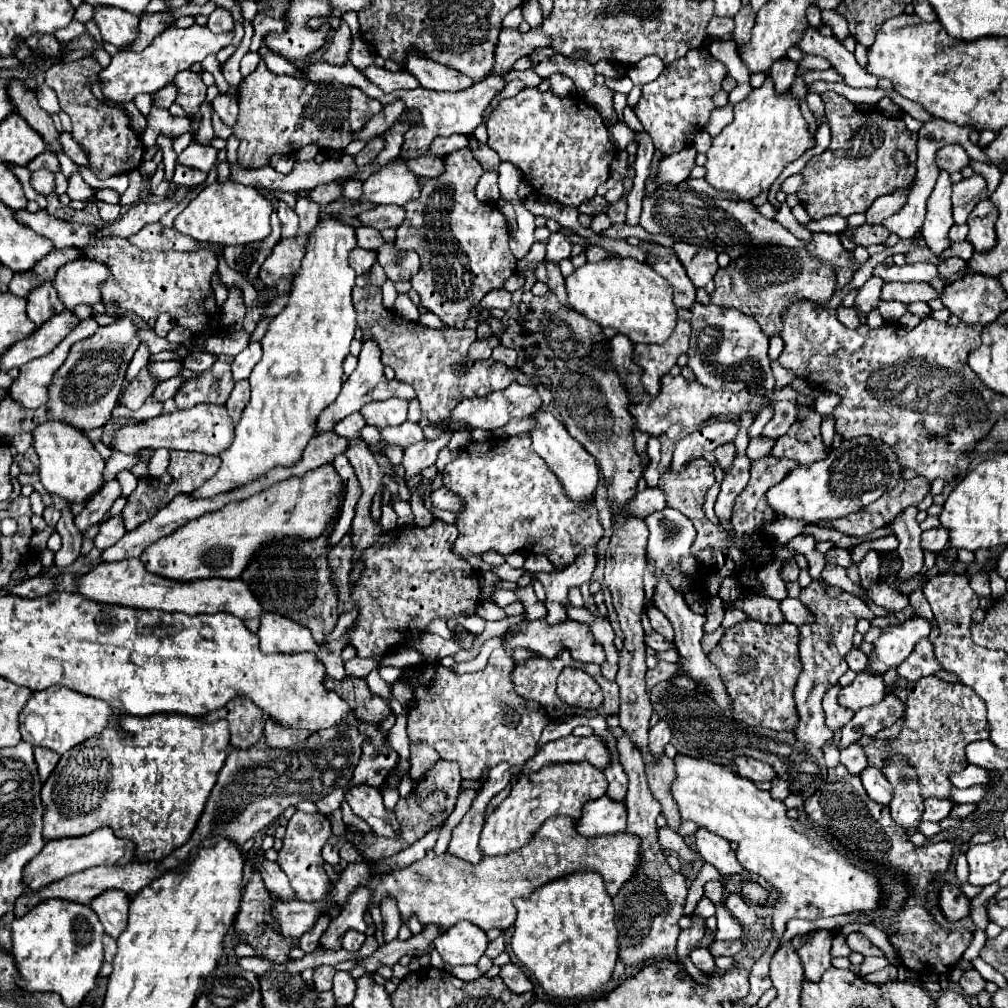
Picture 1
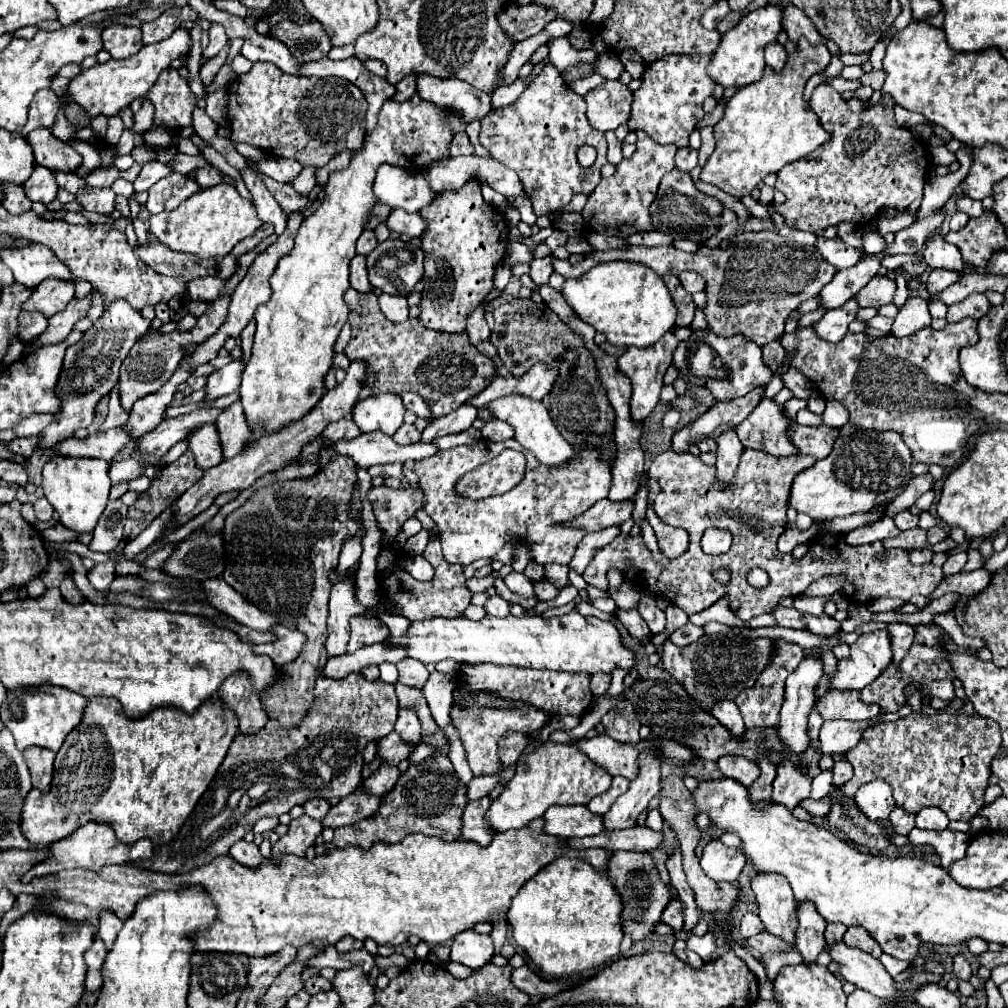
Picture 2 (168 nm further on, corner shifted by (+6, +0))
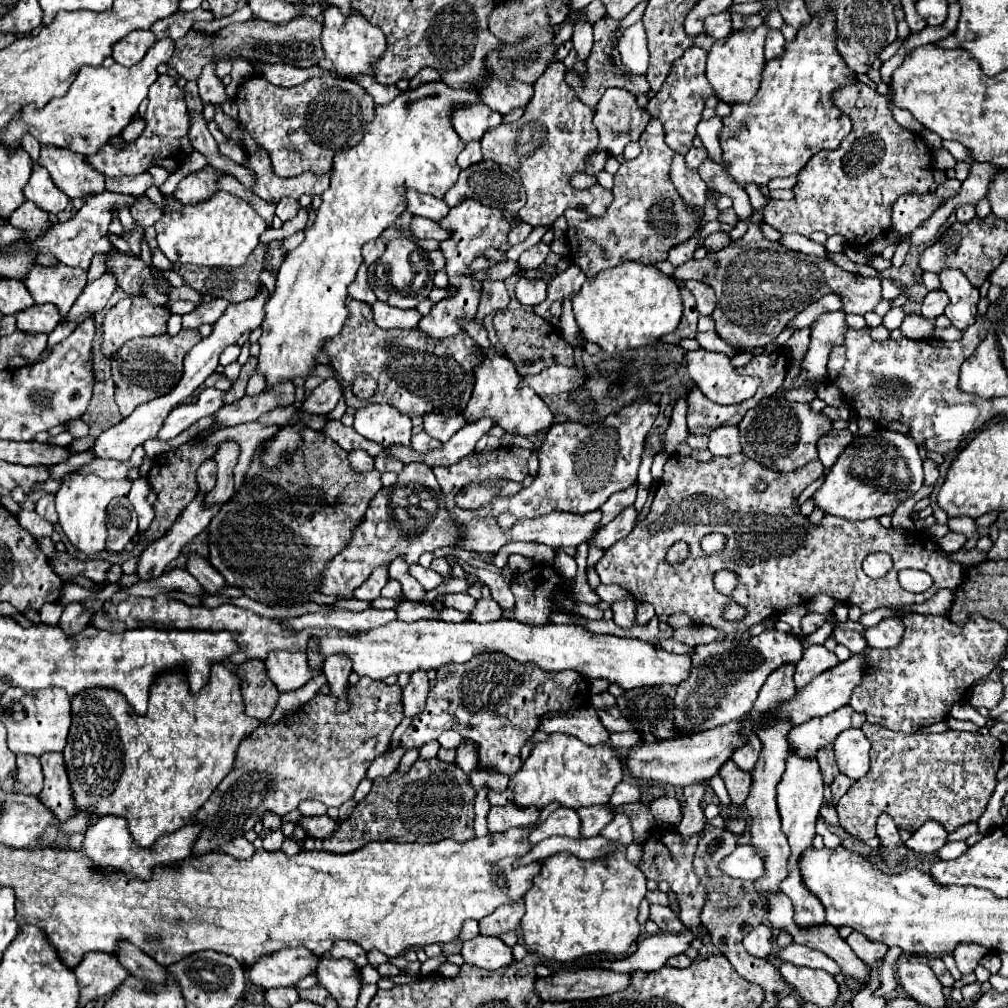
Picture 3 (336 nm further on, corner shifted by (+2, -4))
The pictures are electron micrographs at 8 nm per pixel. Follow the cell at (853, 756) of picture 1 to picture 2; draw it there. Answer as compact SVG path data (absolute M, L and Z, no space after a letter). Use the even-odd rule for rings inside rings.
M846 759L834 763L834 785L844 785L848 779L852 779L852 775L852 765Z

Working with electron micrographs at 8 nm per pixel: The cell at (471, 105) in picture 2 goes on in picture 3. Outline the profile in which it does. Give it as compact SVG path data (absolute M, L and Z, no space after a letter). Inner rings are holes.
M480 103L480 107L462 107L452 111L452 125L462 143L480 141L482 135L502 123L502 115Z

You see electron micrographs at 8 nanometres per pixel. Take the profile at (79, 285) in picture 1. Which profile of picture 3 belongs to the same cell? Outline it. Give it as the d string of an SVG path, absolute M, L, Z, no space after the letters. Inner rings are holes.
M32 305L28 311L20 311L16 315L16 327L28 335L38 333L52 333L54 327L60 323L60 313L52 305Z

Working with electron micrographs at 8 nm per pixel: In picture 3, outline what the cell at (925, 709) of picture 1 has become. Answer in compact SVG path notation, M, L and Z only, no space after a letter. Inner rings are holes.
M864 723L862 733L872 743L870 749L870 771L858 779L850 791L840 799L836 813L840 817L842 829L846 829L850 835L868 841L876 835L876 821L882 813L888 813L894 823L904 831L916 831L926 821L938 821L948 833L956 831L960 825L978 821L978 817L984 813L994 787L996 787L996 771L1002 765L1004 749L1000 741L992 735L980 735L980 733L962 733L962 731L946 731L946 733L892 733L886 731L880 725Z

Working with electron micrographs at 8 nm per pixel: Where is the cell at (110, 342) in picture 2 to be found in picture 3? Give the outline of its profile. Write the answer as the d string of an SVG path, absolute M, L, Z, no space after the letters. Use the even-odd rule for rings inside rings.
M126 297L116 307L106 313L104 333L102 333L102 351L112 357L122 343L134 337L152 337L164 335L166 323L170 319L166 305L152 305L146 297Z

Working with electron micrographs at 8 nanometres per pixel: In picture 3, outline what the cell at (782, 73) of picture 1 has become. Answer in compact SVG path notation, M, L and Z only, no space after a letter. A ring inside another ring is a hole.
M768 29L766 37L766 59L780 57L784 53L784 37L778 29Z

